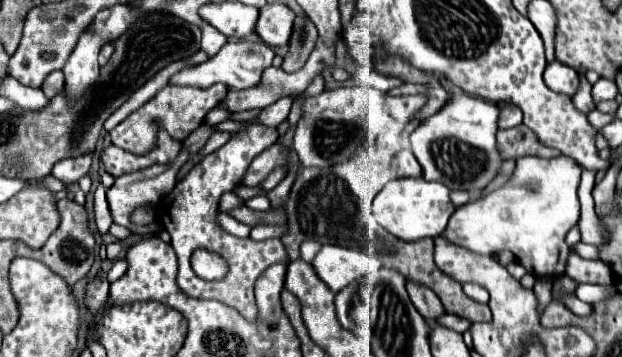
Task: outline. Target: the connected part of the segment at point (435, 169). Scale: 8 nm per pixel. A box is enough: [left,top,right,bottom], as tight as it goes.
[411,96,503,198]

